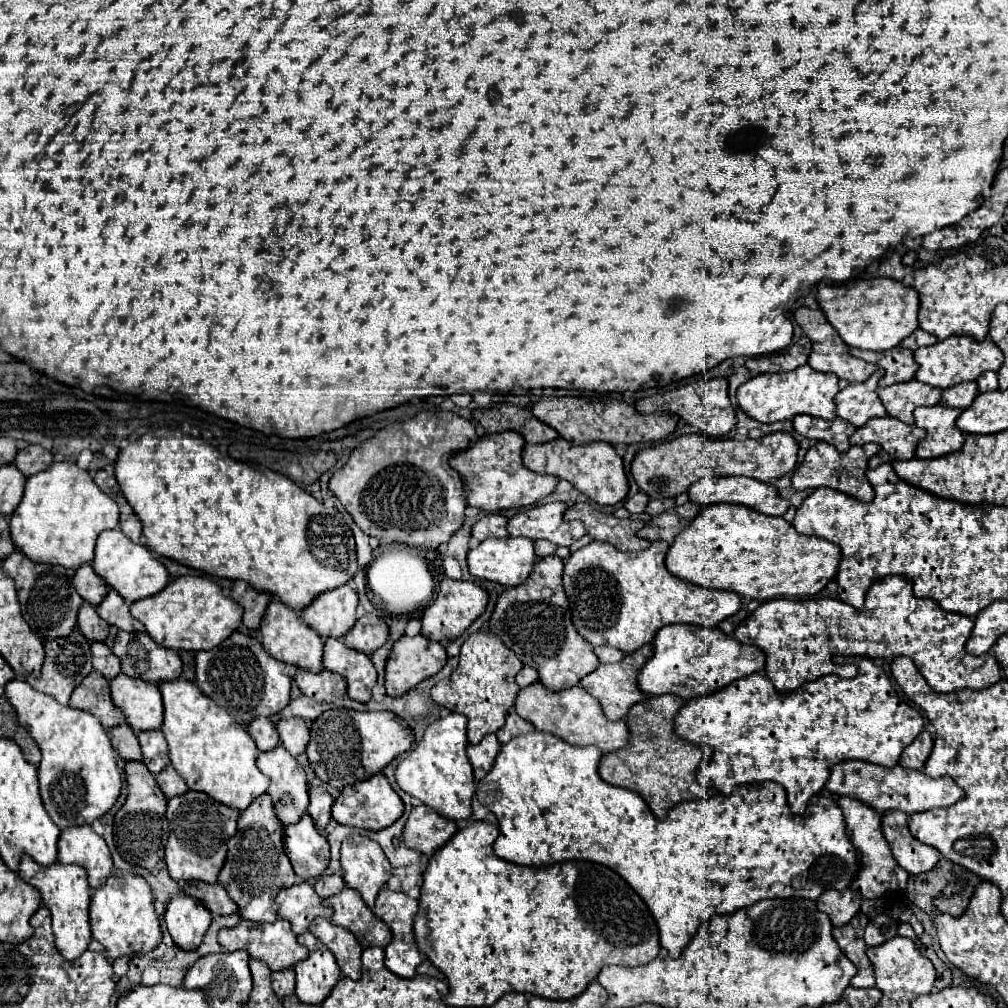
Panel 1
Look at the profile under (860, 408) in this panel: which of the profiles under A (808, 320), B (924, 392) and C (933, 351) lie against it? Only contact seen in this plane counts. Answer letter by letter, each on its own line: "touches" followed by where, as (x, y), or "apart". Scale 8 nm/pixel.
A: touches (866, 378)
B: touches (881, 401)
C: apart

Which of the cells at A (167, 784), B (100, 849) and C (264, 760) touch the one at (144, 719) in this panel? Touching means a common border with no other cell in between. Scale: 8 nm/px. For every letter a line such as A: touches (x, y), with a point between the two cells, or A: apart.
A: apart
B: apart
C: apart

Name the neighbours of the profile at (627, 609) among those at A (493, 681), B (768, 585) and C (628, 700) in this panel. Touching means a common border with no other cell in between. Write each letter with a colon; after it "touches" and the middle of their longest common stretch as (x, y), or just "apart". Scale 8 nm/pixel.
A: apart
B: touches (692, 582)
C: touches (638, 648)

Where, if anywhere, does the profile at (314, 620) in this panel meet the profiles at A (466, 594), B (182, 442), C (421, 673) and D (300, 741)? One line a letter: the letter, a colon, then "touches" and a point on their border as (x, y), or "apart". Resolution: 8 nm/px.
A: apart
B: touches (322, 594)
C: apart
D: apart

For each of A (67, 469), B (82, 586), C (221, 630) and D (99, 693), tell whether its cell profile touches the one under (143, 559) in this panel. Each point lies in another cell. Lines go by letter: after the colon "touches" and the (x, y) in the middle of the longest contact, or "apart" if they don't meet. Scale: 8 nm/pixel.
A: touches (96, 540)
B: touches (99, 575)
C: touches (151, 595)
D: apart

